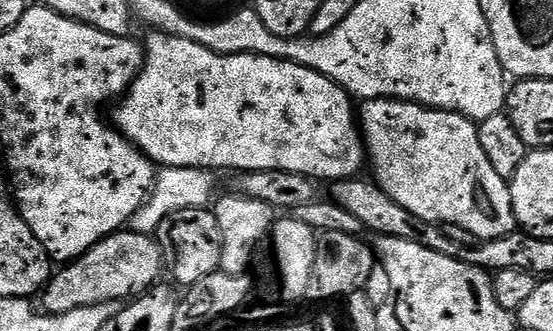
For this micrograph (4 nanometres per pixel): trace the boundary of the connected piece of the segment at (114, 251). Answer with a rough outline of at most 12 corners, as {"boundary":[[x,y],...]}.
{"boundary":[[115,232],[52,276],[44,314],[136,298],[158,282],[152,236]]}

